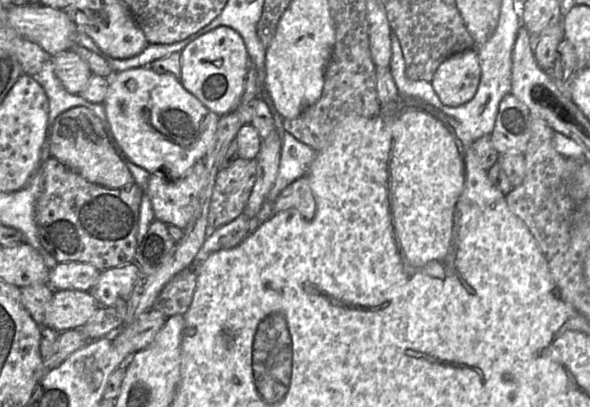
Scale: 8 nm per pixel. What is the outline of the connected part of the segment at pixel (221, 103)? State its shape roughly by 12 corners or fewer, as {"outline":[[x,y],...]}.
{"outline":[[218,26],[180,52],[180,82],[223,116],[241,105],[251,65],[241,35]]}

